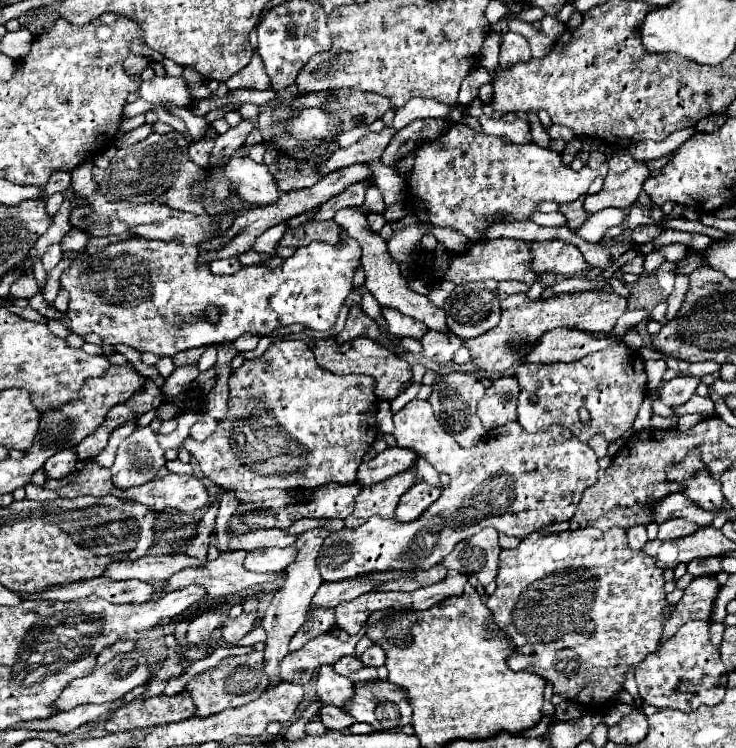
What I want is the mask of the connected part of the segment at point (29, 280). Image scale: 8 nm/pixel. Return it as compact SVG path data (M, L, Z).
M22 275L18 277L12 287L10 287L10 295L18 297L18 299L30 299L40 291L38 281L34 279L34 275Z

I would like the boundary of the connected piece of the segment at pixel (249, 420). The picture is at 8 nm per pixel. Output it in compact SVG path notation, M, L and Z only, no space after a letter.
M278 341L270 345L262 357L244 361L242 367L230 375L228 417L218 421L216 431L204 443L186 441L186 449L196 457L204 475L224 489L230 487L252 493L270 487L314 489L332 481L350 485L356 481L356 469L364 453L378 435L374 383L374 377L368 375L334 375L322 369L304 341Z

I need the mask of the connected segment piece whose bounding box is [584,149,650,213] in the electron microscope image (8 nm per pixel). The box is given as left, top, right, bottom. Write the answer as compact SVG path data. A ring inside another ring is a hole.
M626 149L622 151L614 151L610 161L608 161L608 175L604 179L604 189L596 195L586 195L586 203L584 203L584 209L588 213L596 213L600 209L606 209L606 207L630 207L638 201L638 195L642 191L642 185L644 181L650 177L650 169L646 165L646 161L636 161Z

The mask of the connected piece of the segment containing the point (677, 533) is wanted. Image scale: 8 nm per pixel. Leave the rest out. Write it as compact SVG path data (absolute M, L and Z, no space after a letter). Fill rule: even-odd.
M666 521L664 525L660 525L658 529L658 539L660 541L668 541L668 539L680 539L686 537L688 533L694 533L698 525L692 525L690 521Z

